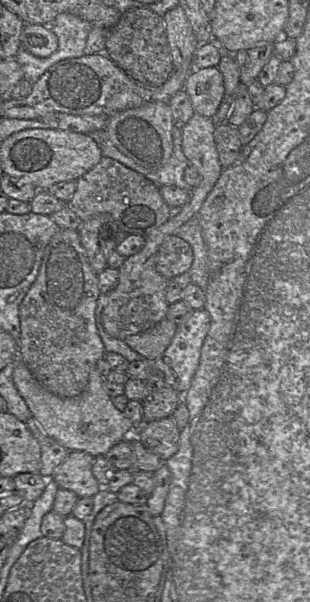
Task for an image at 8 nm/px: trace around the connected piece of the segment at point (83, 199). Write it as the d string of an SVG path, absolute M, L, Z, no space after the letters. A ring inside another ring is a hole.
M102 156L98 164L76 180L76 190L67 205L82 222L107 213L122 232L145 238L170 218L171 208L163 200L159 188L142 174Z

